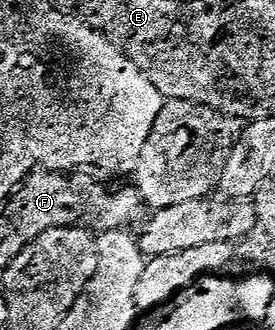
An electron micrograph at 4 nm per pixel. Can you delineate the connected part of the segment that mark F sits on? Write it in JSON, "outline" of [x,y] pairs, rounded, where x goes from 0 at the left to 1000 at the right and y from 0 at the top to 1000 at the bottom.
{"outline":[[[127,518],[65,564],[73,576],[73,676],[80,706],[109,706],[120,730],[160,700],[193,694],[305,694],[316,700],[440,697],[469,685],[465,676],[502,645],[505,600],[491,576],[444,573],[433,585],[411,585],[385,561],[367,561],[327,530],[258,530],[251,521]]]}

